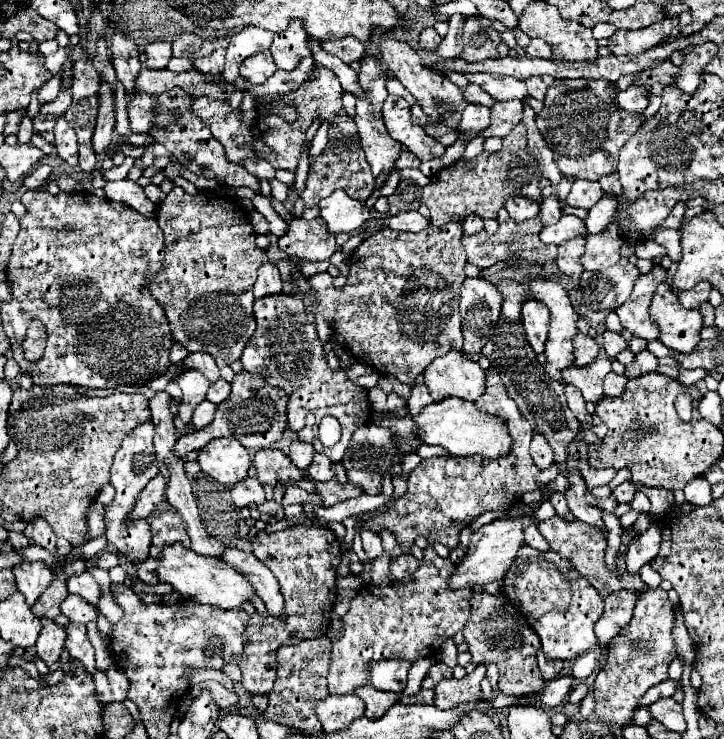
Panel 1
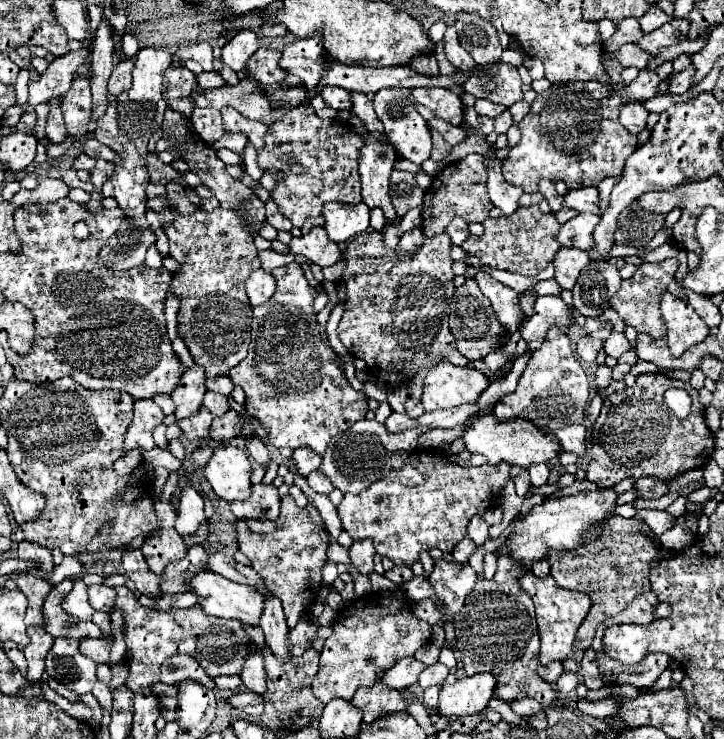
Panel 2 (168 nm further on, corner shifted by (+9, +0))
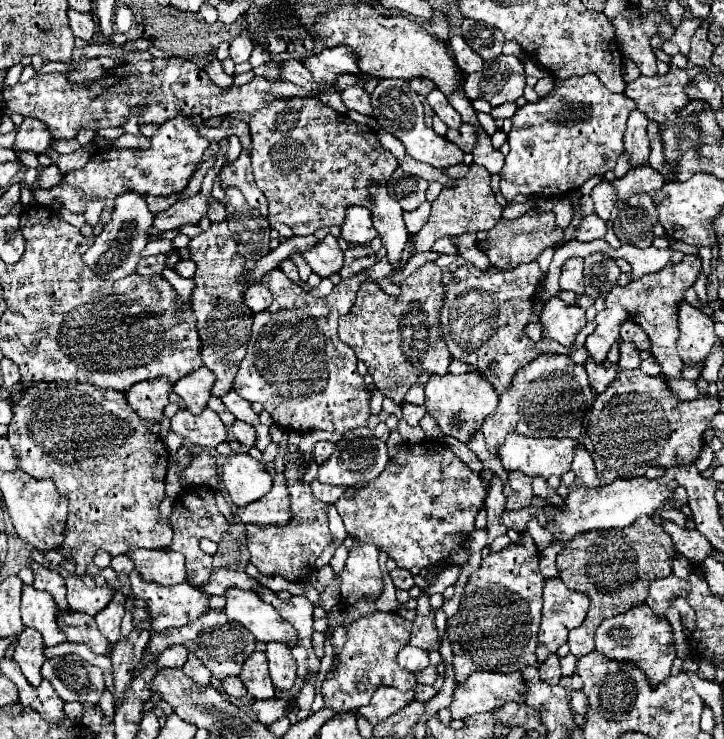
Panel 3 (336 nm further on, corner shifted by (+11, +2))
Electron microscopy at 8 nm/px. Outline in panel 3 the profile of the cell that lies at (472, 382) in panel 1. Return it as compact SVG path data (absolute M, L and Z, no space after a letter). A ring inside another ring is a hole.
M480 373L432 375L426 385L426 411L436 419L442 435L454 437L460 443L468 443L472 435L482 429L484 419L496 411L498 401L498 393Z

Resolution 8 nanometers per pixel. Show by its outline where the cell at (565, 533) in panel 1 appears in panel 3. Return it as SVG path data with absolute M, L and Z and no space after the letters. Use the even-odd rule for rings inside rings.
M642 517L634 525L624 529L606 529L604 533L582 533L578 537L578 549L570 545L568 549L562 549L556 559L560 579L570 589L586 593L590 597L590 611L586 621L580 627L572 629L568 635L570 653L584 657L586 653L594 651L594 631L600 621L626 613L636 605L644 605L650 581L672 575L672 559L674 543L670 535L664 533L664 529L650 517Z

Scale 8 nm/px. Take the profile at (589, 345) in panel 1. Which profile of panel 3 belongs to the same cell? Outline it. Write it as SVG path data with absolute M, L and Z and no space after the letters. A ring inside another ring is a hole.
M620 305L616 307L608 307L604 311L600 311L596 315L596 331L586 339L586 349L592 355L592 359L596 363L604 363L606 361L606 353L608 349L620 339L618 337L618 329L620 323L628 319L628 313L624 313L624 309L620 309Z

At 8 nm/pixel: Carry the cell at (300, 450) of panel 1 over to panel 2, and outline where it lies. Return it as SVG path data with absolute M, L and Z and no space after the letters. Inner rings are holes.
M298 447L298 449L294 449L294 455L292 455L292 459L294 459L294 463L296 463L296 469L298 469L298 473L300 475L308 475L310 471L314 471L316 467L320 467L320 461L322 461L322 457L318 455L318 453L314 453L310 447Z

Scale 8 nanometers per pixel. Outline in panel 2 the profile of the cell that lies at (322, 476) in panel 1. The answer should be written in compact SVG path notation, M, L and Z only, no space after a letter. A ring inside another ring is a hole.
M318 469L316 471L312 471L308 477L306 477L306 481L308 481L308 485L316 491L316 493L330 493L334 487L332 487L332 483L330 483L330 479L326 479L326 475L322 475Z

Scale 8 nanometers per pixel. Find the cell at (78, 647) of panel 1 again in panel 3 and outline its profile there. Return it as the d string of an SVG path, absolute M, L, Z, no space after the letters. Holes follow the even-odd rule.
M66 657L48 659L42 665L42 677L52 683L64 701L98 703L100 695L106 691L102 669L90 667L86 661L72 663Z

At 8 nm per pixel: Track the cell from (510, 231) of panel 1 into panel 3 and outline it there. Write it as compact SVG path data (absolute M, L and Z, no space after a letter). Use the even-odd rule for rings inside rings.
M532 209L526 215L522 215L520 219L500 219L490 231L488 231L488 259L492 265L496 265L498 269L514 269L518 265L524 263L532 263L536 261L536 257L546 249L558 243L558 239L564 237L564 229L560 229L556 225L556 217L554 213L546 213L542 209Z

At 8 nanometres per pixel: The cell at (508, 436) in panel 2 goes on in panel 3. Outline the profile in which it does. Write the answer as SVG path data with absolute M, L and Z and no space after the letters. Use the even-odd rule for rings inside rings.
M508 433L506 443L498 449L500 451L498 455L506 471L522 471L528 477L540 475L544 479L550 479L552 475L562 477L564 473L570 471L576 445L580 443L574 439L532 439L532 437L524 437L518 433Z

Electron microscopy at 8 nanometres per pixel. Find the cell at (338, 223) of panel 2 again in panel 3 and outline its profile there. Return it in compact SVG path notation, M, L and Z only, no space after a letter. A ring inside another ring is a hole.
M366 207L348 209L342 225L342 237L352 245L370 245L370 241L378 237L376 229L372 229L372 215Z

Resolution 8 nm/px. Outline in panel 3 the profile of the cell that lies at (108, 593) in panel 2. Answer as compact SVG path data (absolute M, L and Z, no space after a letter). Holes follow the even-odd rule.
M116 591L112 601L96 615L98 629L110 643L116 643L120 639L120 621L126 613L124 603L126 603L126 597L120 591Z

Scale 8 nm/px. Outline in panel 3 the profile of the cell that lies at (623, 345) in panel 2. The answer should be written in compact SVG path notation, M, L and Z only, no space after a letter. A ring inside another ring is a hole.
M620 341L620 361L618 361L620 369L636 369L640 367L640 357L638 357L638 349L632 343L624 343Z

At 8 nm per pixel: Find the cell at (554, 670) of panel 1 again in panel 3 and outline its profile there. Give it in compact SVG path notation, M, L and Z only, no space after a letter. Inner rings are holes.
M550 655L544 663L540 663L540 679L550 683L550 685L558 685L562 679L560 673L560 657L558 655Z

